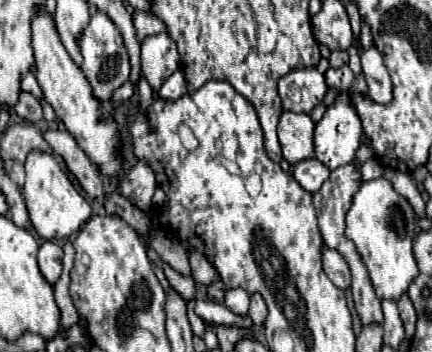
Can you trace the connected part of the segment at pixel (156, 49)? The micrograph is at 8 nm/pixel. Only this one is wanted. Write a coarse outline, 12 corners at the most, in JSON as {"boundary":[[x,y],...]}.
{"boundary":[[167,34],[145,38],[141,70],[159,90],[179,68],[175,42]]}

